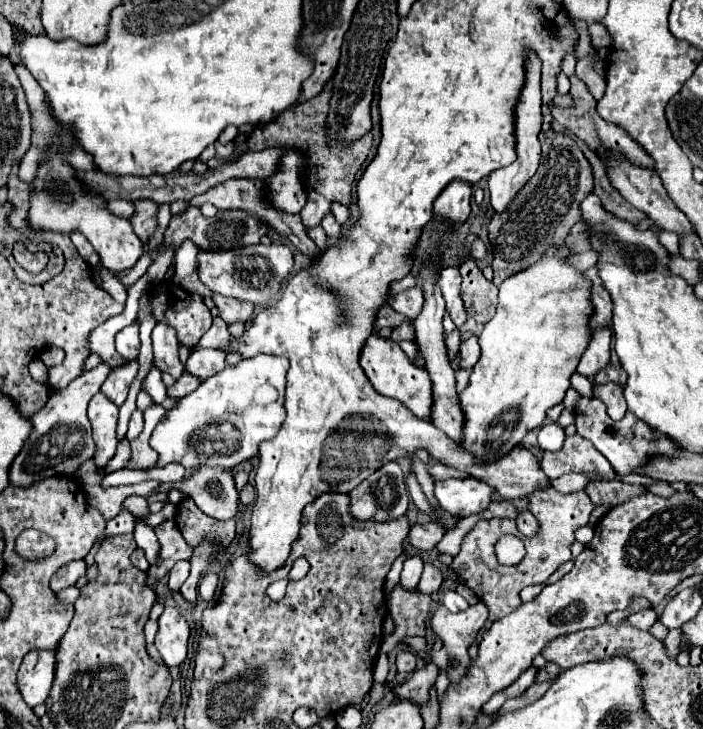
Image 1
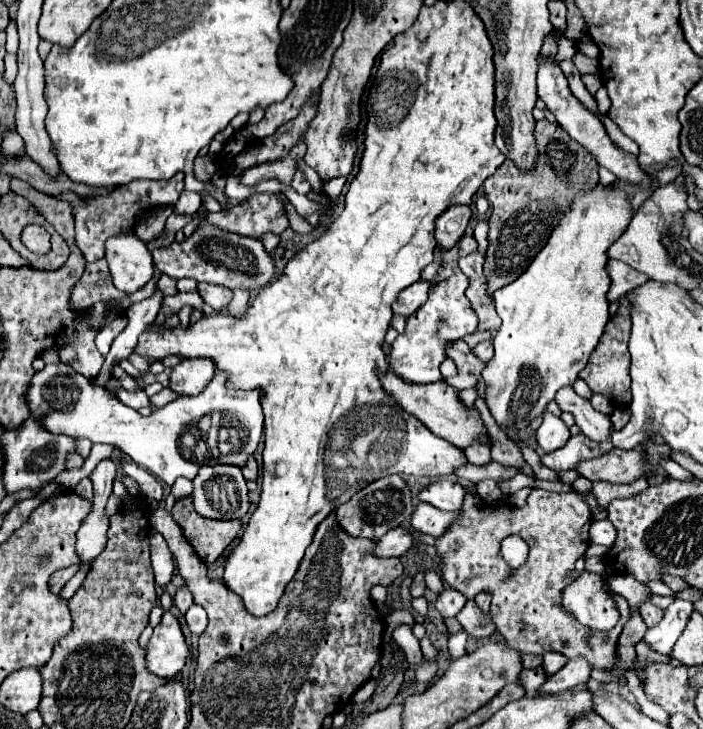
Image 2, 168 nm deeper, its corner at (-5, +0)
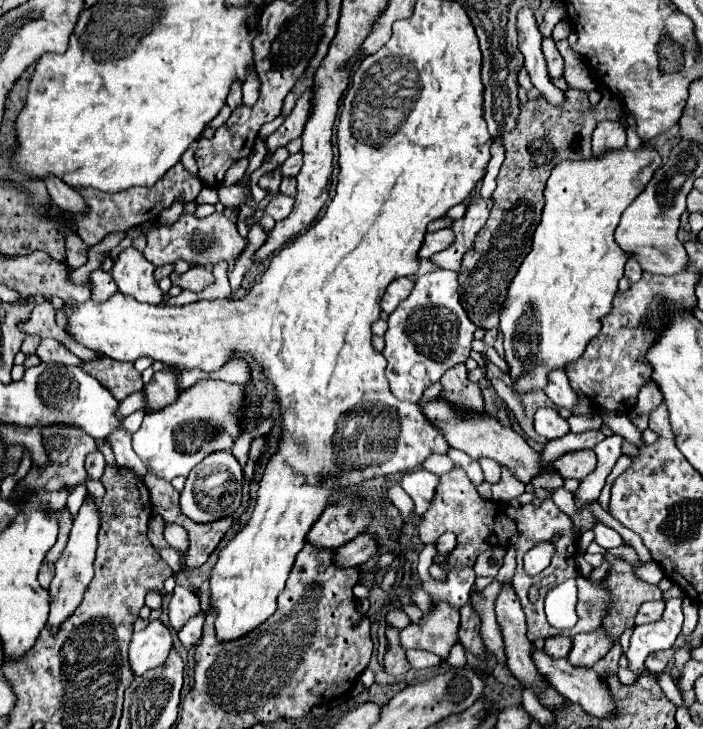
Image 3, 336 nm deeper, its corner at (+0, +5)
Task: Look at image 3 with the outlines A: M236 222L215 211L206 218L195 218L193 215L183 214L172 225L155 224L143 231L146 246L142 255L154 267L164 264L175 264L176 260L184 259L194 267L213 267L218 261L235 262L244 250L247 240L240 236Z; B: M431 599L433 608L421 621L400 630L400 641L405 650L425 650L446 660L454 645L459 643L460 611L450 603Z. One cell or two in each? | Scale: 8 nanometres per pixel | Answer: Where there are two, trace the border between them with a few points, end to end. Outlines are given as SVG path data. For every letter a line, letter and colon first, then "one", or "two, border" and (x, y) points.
A: one
B: one

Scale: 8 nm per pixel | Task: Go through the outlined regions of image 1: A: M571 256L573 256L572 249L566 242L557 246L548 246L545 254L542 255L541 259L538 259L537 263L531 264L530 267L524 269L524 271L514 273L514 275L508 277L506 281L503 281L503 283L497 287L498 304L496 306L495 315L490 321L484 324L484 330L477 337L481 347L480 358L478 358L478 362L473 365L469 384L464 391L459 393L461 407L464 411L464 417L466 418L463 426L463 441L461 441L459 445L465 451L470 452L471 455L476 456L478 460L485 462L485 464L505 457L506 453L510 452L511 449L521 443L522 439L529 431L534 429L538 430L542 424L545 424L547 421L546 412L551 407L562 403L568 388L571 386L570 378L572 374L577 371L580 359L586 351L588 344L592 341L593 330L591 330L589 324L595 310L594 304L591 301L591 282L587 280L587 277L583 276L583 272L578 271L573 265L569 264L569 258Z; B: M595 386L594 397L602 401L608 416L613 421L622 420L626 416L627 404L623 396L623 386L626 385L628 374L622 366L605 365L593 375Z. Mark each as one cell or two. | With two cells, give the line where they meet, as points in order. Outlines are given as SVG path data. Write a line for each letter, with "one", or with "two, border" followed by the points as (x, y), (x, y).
A: one
B: two, border (595, 385), (614, 383), (622, 386)

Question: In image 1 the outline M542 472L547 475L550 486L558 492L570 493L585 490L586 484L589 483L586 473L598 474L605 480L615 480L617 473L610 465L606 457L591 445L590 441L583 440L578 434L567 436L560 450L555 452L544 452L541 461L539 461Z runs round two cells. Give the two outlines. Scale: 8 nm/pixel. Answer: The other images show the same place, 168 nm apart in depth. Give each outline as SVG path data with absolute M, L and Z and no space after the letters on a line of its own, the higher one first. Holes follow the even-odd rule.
M578 434L567 436L560 450L544 452L539 465L549 478L586 473L598 474L605 480L615 480L617 477L606 457Z
M564 474L560 477L548 478L548 481L553 489L562 493L585 490L586 484L589 483L584 474Z

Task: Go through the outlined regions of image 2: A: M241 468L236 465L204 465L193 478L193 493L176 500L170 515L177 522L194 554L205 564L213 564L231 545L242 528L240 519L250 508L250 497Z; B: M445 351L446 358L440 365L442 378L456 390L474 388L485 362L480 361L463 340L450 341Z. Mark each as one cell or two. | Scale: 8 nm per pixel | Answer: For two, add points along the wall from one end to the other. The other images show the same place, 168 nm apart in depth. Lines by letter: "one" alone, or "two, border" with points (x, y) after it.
A: two, border (190, 495), (192, 505), (200, 515), (209, 518), (239, 519)
B: two, border (446, 357), (448, 356), (454, 362), (457, 369), (456, 376), (446, 379)

